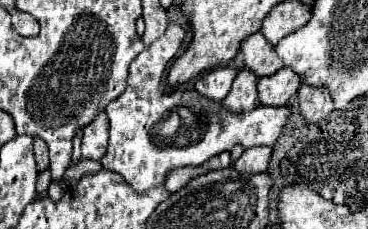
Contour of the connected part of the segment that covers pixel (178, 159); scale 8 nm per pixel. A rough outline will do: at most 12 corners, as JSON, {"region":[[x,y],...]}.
{"region":[[170,24],[104,108],[100,162],[138,192],[174,168],[272,146],[288,106],[240,116],[160,80],[184,30]]}

